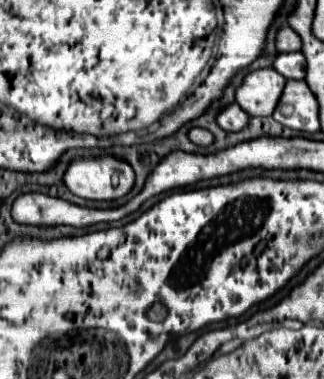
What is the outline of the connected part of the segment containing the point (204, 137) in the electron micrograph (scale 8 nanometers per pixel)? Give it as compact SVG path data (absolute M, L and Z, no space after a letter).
M192 127L190 131L188 131L188 139L192 141L192 143L196 143L196 145L210 145L212 141L214 141L214 137L212 137L212 133L210 131L206 131L206 129L200 129L200 127Z

